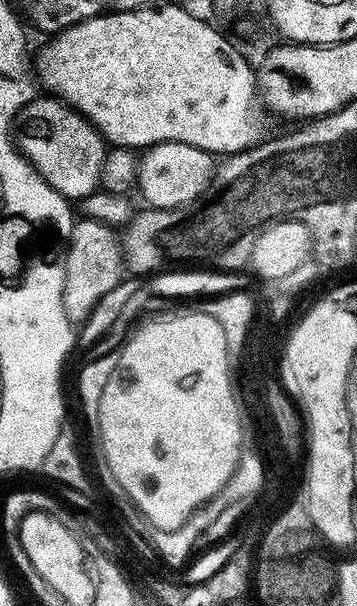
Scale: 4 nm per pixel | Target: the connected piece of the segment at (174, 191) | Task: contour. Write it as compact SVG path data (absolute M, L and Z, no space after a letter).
M162 143L160 146L149 148L139 162L139 190L143 191L147 201L145 203L151 210L165 211L172 208L194 203L210 186L216 163L213 156L206 151L196 149L194 146L183 143Z

